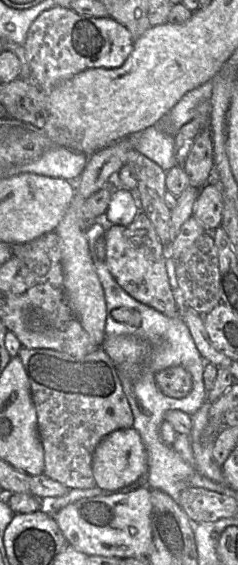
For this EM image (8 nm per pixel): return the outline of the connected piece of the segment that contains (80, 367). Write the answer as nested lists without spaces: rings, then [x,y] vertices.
[[[22,346],[17,356],[27,373],[37,413],[38,432],[44,449],[43,474],[68,489],[96,487],[92,470],[96,447],[109,433],[131,428],[134,423],[130,405],[112,360],[102,348],[85,356],[72,356],[52,349],[28,349]]]

